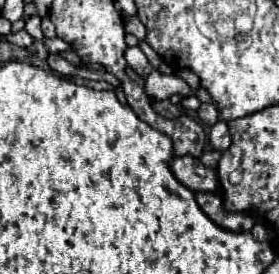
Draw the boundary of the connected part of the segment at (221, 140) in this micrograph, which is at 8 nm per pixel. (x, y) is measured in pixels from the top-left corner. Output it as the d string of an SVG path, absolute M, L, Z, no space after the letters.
M218 121L212 131L210 131L210 145L216 151L226 151L230 147L230 133L228 133L228 125L224 121Z

